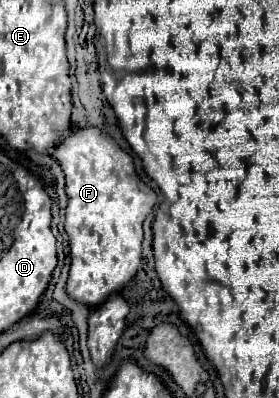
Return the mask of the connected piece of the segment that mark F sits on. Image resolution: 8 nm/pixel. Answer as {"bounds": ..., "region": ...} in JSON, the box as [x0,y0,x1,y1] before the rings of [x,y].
{"bounds":[52,126,156,306],"region":[[[84,126],[74,128],[54,150],[52,154],[66,176],[66,194],[68,194],[68,208],[66,208],[66,234],[70,238],[70,276],[66,284],[66,292],[88,306],[100,306],[110,292],[118,292],[138,270],[140,266],[140,252],[142,252],[142,224],[152,206],[156,204],[156,192],[146,186],[134,172],[132,156],[122,150],[112,136],[102,132],[98,126]]]}

